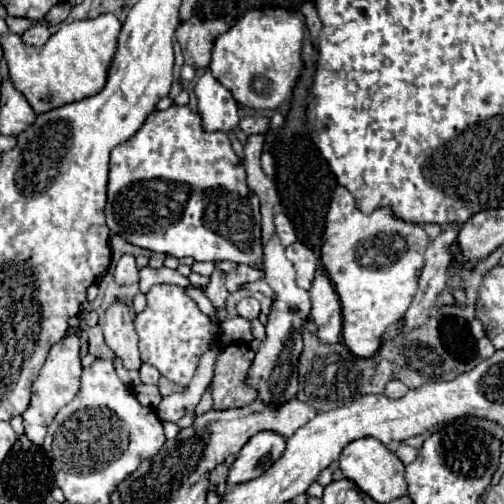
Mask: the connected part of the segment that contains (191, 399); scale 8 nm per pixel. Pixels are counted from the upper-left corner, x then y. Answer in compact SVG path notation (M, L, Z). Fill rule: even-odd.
M213 343L213 347L201 357L197 373L195 373L193 381L189 383L189 387L183 389L181 393L173 393L169 397L163 397L163 401L155 409L157 417L161 421L173 421L173 423L177 423L185 413L189 413L191 409L197 407L203 391L207 389L207 385L213 379L215 359L217 359L217 343Z

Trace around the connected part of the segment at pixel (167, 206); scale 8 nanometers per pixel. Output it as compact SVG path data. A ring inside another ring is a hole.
M171 105L165 111L153 111L133 139L129 139L127 143L123 143L111 151L111 171L109 171L109 189L107 189L107 209L105 209L107 227L111 229L113 235L121 235L131 245L137 245L141 249L149 249L155 253L163 253L163 255L173 255L177 259L193 257L195 261L235 261L235 263L251 263L251 265L261 267L263 243L261 243L259 197L247 187L245 177L247 177L247 173L245 173L243 159L233 151L229 137L223 131L207 133L201 125L201 115L197 111L193 113L189 109L189 105L183 105L183 107Z

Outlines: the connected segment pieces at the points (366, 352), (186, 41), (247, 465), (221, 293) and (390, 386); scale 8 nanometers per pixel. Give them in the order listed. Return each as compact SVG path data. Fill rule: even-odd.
M335 187L327 221L325 221L325 241L321 245L321 263L335 285L335 291L343 309L343 343L357 357L371 357L381 347L381 337L387 327L395 325L411 305L411 299L417 291L419 271L423 269L423 253L429 245L429 239L421 225L407 223L399 219L391 207L379 207L373 213L365 215L357 209L355 197L345 187Z
M197 17L187 19L177 27L177 43L181 45L185 63L195 69L207 69L211 63L211 51L215 39L227 31L223 17L213 21L201 21Z
M259 431L253 435L241 447L235 463L231 465L227 473L227 485L239 485L263 475L263 471L267 471L267 467L279 459L283 447L285 439L273 431Z
M215 269L215 271L211 273L211 277L209 277L209 285L207 285L207 289L205 289L207 297L213 301L215 307L223 307L227 295L229 295L223 283L225 283L225 273L219 271L219 269Z
M391 381L391 383L387 383L387 387L385 387L385 397L389 397L389 399L401 399L407 391L409 391L409 389L407 389L401 381Z

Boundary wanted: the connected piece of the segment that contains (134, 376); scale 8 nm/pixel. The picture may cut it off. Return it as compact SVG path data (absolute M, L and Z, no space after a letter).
M115 357L114 367L118 377L123 381L127 386L133 388L141 384L140 376L138 371L131 372L129 370L123 369L122 361Z

